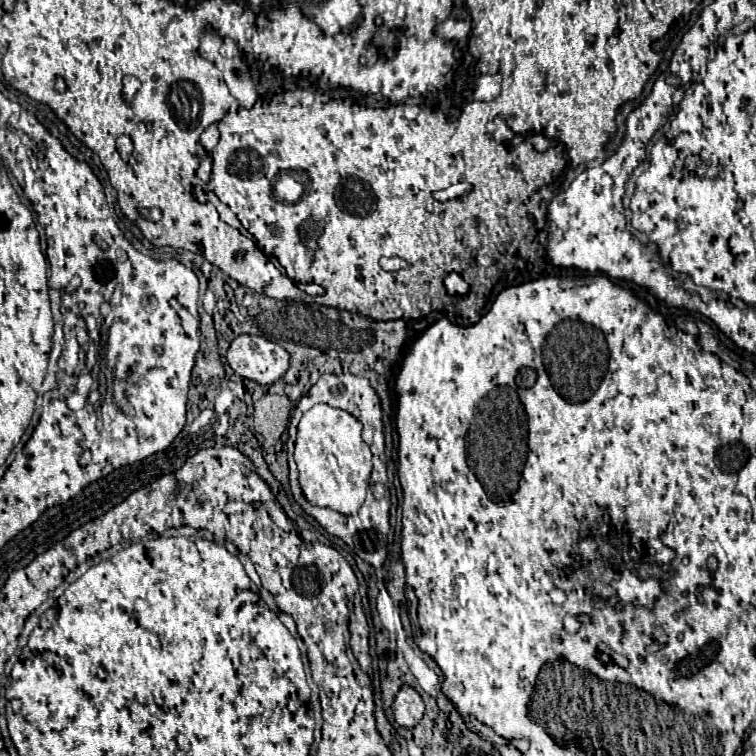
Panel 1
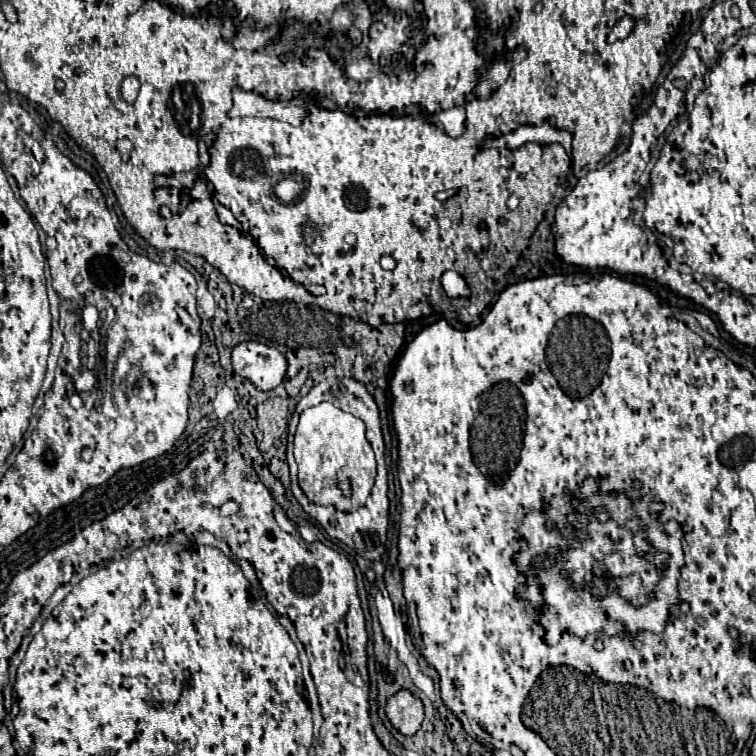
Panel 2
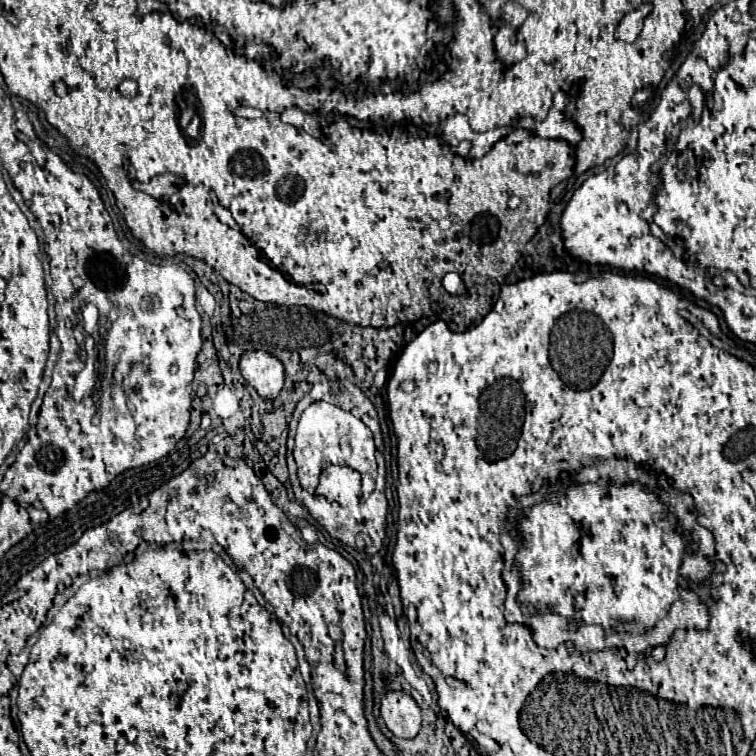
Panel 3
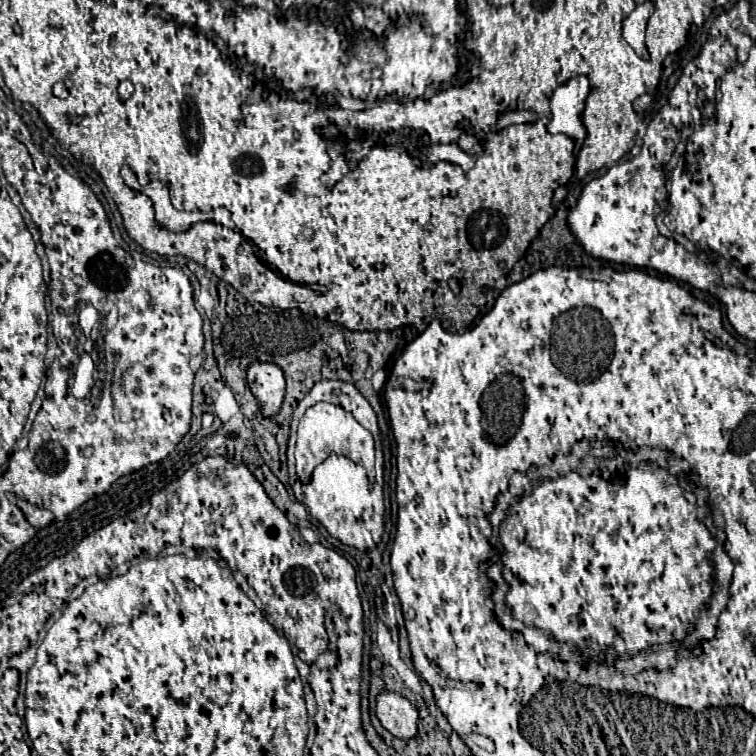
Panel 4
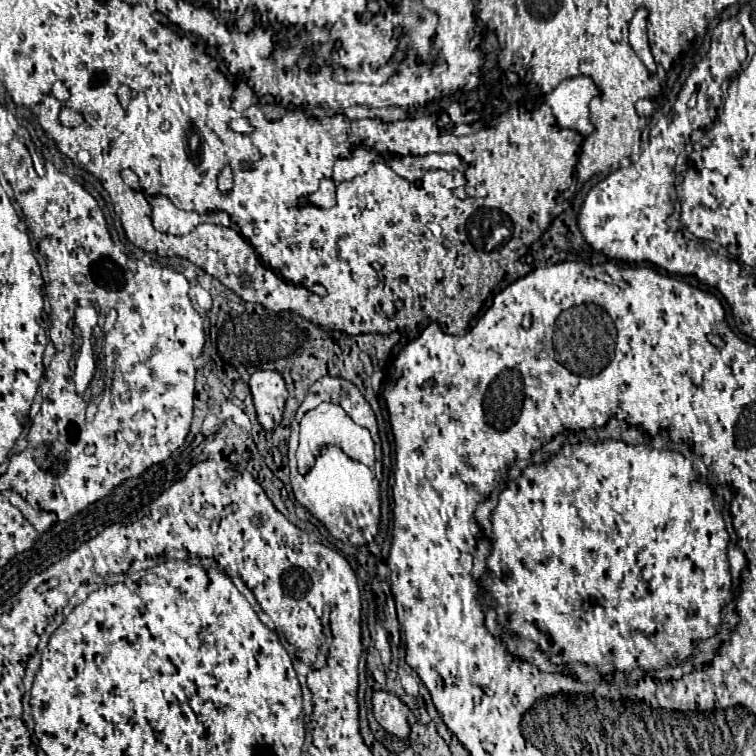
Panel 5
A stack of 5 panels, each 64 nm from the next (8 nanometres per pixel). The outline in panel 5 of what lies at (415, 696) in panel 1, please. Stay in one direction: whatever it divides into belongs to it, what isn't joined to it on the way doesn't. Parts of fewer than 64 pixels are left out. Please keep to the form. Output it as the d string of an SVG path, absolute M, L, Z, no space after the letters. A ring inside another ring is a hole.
M384 690L374 692L372 712L374 712L374 718L378 720L378 724L386 732L390 732L394 736L400 736L400 738L408 736L412 714L398 696L394 696L390 692L384 692Z

